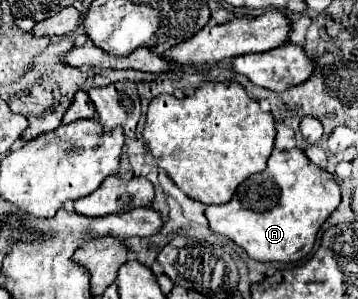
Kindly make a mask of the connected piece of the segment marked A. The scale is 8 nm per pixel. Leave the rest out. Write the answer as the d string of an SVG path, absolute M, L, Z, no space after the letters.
M274 149L268 167L248 177L224 205L208 205L210 229L240 245L254 261L296 263L310 255L322 223L340 203L340 187L332 175L314 165L302 149Z

